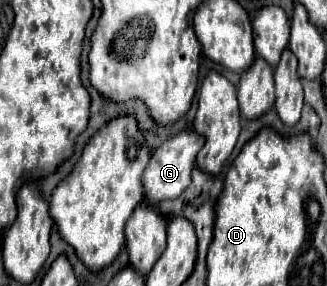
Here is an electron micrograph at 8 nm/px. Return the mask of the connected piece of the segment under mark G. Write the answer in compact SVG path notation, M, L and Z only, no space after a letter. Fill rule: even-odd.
M181 132L169 140L165 140L151 156L151 162L143 176L145 198L151 204L159 204L163 200L171 200L179 196L191 184L191 170L195 168L195 156L203 148L203 136L195 132Z

